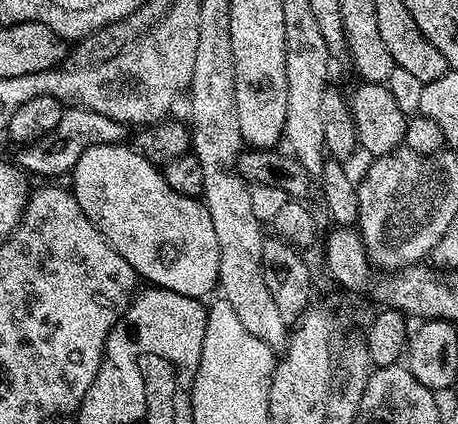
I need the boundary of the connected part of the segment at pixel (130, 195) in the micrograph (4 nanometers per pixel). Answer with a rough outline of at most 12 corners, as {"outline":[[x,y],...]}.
{"outline":[[131,144],[90,147],[70,180],[149,286],[189,295],[219,266],[203,200]]}

